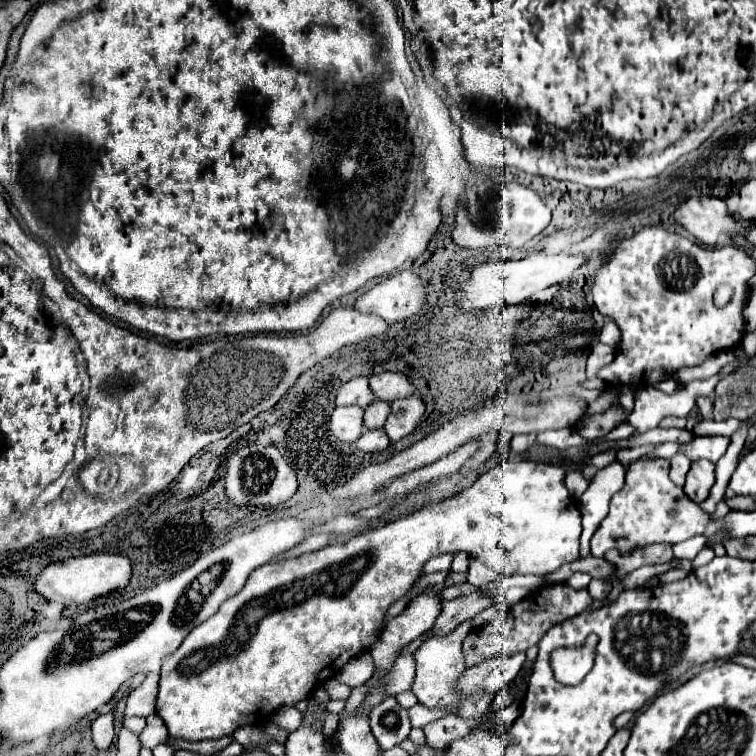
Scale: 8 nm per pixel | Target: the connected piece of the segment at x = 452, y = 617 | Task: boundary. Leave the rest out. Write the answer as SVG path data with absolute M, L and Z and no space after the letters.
M477 589L477 593L469 593L469 597L455 597L451 601L443 601L441 613L433 627L435 635L447 635L459 623L473 619L477 613L491 607L493 603L495 603L495 599L489 597L489 593L483 589Z

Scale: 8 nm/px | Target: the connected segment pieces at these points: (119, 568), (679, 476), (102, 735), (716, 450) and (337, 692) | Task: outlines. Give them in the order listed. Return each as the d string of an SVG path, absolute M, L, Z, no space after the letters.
M85 555L85 557L71 557L59 563L51 563L35 581L37 593L41 593L47 601L59 601L63 605L81 605L103 597L115 589L123 589L129 585L131 579L131 561L125 555Z
M675 455L671 459L671 481L679 487L685 485L685 475L687 475L687 469L691 467L691 461L685 457L685 455Z
M111 713L99 715L93 721L93 741L95 741L97 749L109 749L111 743L113 743L113 737L115 737L115 731L113 731L113 715Z
M695 437L691 443L681 445L679 453L685 453L691 461L695 459L709 459L717 463L729 445L729 437Z
M331 679L331 681L327 683L327 693L329 693L331 699L347 699L347 697L351 695L351 687L347 687L347 685Z

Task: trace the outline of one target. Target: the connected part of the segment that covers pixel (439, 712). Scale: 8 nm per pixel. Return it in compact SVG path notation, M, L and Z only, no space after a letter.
M417 703L409 709L409 717L411 717L411 725L413 727L425 727L427 723L445 717L445 709L425 709L425 705Z

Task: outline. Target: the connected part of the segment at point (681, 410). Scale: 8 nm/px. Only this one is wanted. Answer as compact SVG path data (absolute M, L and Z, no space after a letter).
M737 347L737 349L735 349L735 355L737 355L737 361L735 361L735 363L731 363L731 365L723 367L717 375L713 375L713 377L709 377L709 379L701 379L701 381L691 381L691 383L687 383L687 389L683 389L683 391L675 391L675 393L667 395L667 393L659 391L657 387L641 387L640 389L637 389L634 397L634 408L631 415L628 417L628 423L636 428L633 436L647 433L649 429L657 427L657 425L659 425L659 421L661 421L663 417L669 417L669 415L675 415L675 417L687 417L687 415L689 415L689 411L695 407L697 397L701 397L701 395L713 395L713 389L715 389L717 381L719 381L719 379L723 379L723 377L725 377L725 375L727 375L735 365L739 365L739 361L743 361L743 359L745 359L745 355L743 355L743 349L741 349L741 347Z

